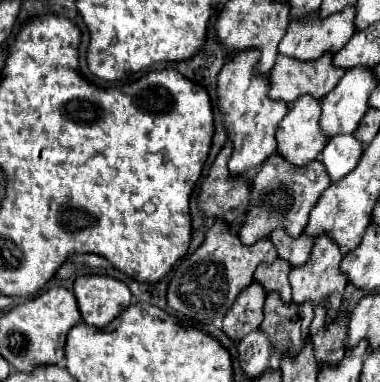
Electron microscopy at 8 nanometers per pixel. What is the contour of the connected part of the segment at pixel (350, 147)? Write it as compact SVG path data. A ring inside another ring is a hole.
M352 133L338 135L334 137L334 141L328 141L328 145L324 147L322 163L326 165L330 179L338 181L358 165L362 153L364 145Z

